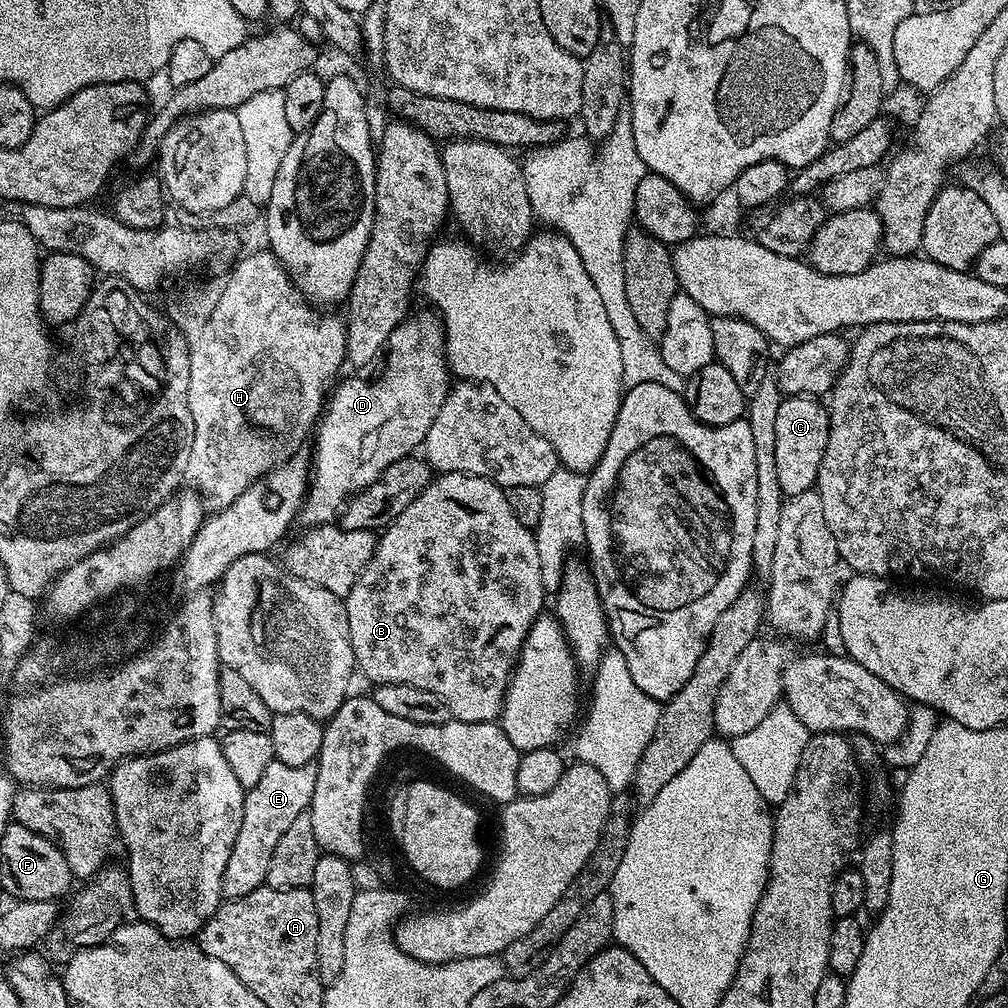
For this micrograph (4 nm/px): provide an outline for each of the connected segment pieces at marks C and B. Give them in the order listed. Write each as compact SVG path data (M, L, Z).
M789 395L781 399L778 406L774 425L774 463L785 497L811 492L816 487L818 466L822 466L822 454L826 454L826 438L830 434L828 408L819 402L811 395Z
M445 472L433 478L426 490L422 490L422 494L418 494L418 498L414 498L414 502L410 502L410 506L406 506L406 510L402 510L402 514L398 514L398 518L394 518L394 522L379 533L376 549L366 570L362 570L358 582L354 582L350 594L344 600L356 668L364 671L365 678L372 680L373 685L405 684L418 686L418 690L430 690L430 694L438 694L438 698L446 702L448 715L453 720L475 724L499 721L516 658L520 654L526 634L530 634L530 626L534 626L536 619L545 611L544 598L546 591L542 582L535 534L533 529L522 526L522 522L518 522L517 516L514 515L514 510L510 510L507 491L493 480L481 476Z

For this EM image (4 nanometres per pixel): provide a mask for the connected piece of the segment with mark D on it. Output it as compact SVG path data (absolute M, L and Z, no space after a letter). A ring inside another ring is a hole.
M412 314L392 331L392 340L394 343L391 345L393 348L388 356L388 365L377 380L344 380L340 385L335 385L336 393L334 388L327 399L315 429L316 449L310 452L311 476L300 515L301 523L304 522L306 526L331 523L349 497L378 480L390 462L413 455L423 445L434 418L438 418L438 410L442 410L442 402L448 397L450 387L443 327L424 328L423 318Z

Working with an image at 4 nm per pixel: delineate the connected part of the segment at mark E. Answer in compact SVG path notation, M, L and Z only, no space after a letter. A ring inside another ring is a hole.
M272 759L258 783L245 791L242 830L238 830L238 838L234 838L234 850L230 850L226 871L222 873L220 895L224 900L237 900L265 887L264 879L266 870L270 870L274 846L278 846L278 838L282 838L283 832L294 823L294 818L312 807L315 781L315 764L286 766Z

